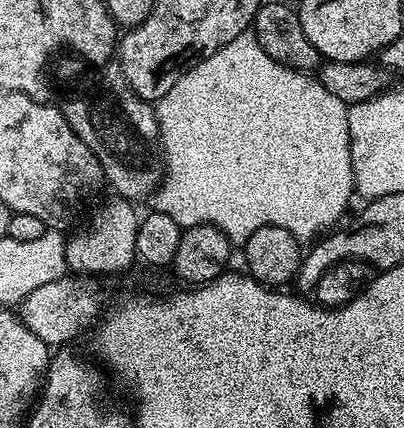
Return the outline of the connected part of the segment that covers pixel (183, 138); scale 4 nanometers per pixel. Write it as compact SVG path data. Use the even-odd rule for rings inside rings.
M254 32L242 33L237 39L233 39L233 43L225 43L225 47L213 51L209 59L199 61L192 69L183 73L181 79L177 79L177 83L173 83L173 87L169 87L167 94L157 102L161 153L165 158L165 176L162 185L153 194L154 212L169 215L169 219L173 219L173 223L177 223L182 230L198 225L217 227L235 247L243 246L249 239L249 235L253 235L253 231L270 225L285 227L285 231L289 231L303 243L326 234L336 224L334 221L346 211L347 204L350 203L351 197L353 198L355 187L349 151L347 106L341 99L337 99L337 95L327 91L314 76L291 69L270 58L260 47Z

